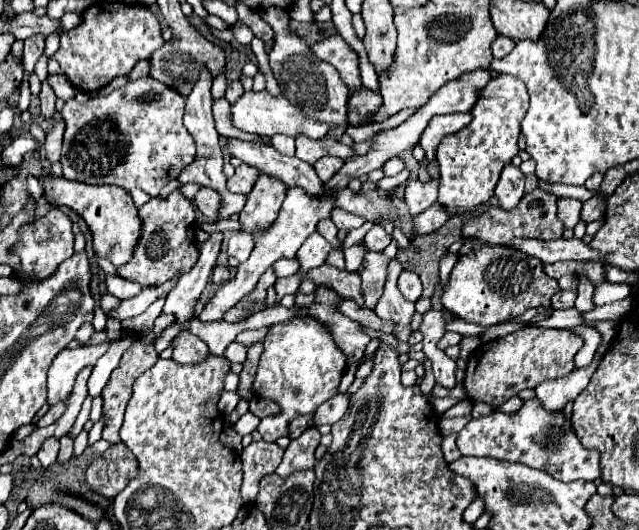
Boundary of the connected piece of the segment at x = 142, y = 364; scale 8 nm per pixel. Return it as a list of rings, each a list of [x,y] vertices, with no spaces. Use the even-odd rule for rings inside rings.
[[[133,343],[121,357],[119,367],[113,371],[109,383],[103,389],[103,413],[105,413],[105,429],[103,439],[109,443],[121,441],[119,429],[125,413],[125,405],[131,397],[131,385],[135,379],[149,369],[157,361],[157,351],[153,345]]]

